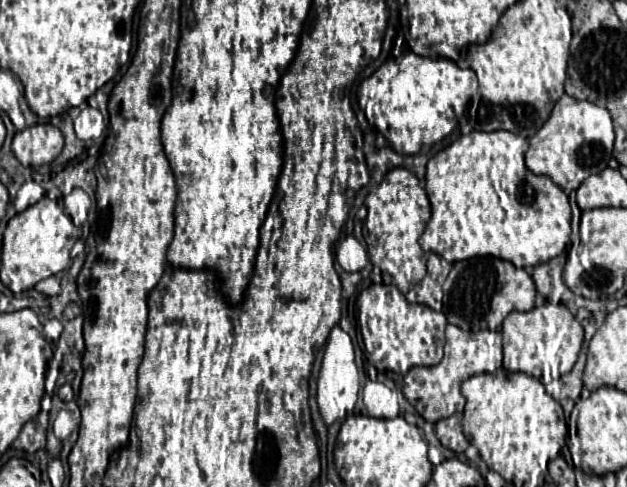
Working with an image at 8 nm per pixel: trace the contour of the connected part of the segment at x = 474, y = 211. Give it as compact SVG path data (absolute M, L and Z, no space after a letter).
M471 131L469 135L463 135L459 137L451 147L439 151L437 155L433 155L427 163L427 185L425 185L425 191L429 195L429 201L431 201L431 221L427 223L427 229L425 233L421 235L419 243L423 247L423 251L433 251L437 255L441 255L445 261L449 263L455 263L455 261L463 261L463 259L471 259L471 257L483 257L483 255L491 255L491 257L499 257L499 259L505 259L505 261L511 261L515 267L535 267L539 263L545 263L557 255L561 255L569 243L569 235L571 235L571 207L569 204L568 195L557 187L549 177L541 177L541 175L535 175L531 173L527 167L525 167L525 151L527 151L527 139L515 135L515 133L509 133L509 131L493 131L493 133L485 133L485 131Z

